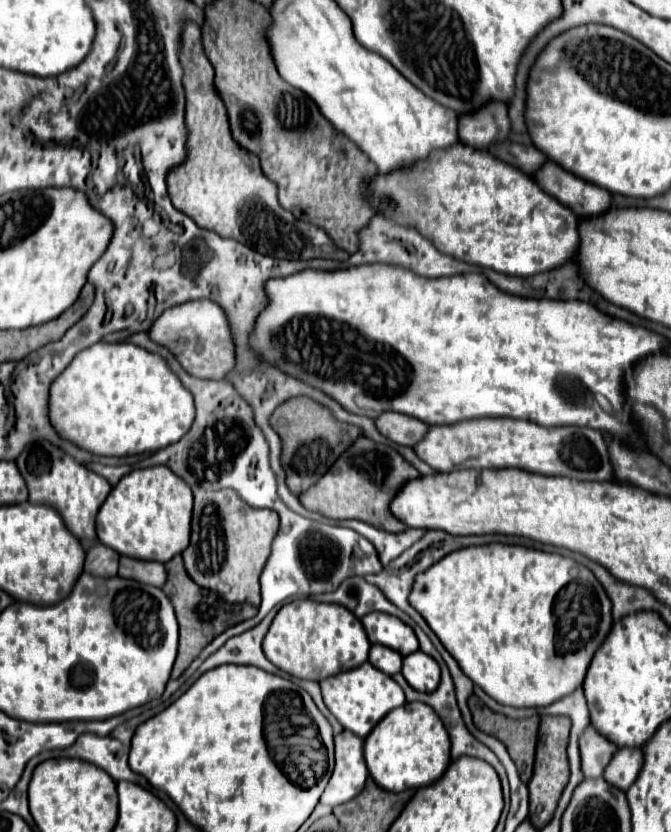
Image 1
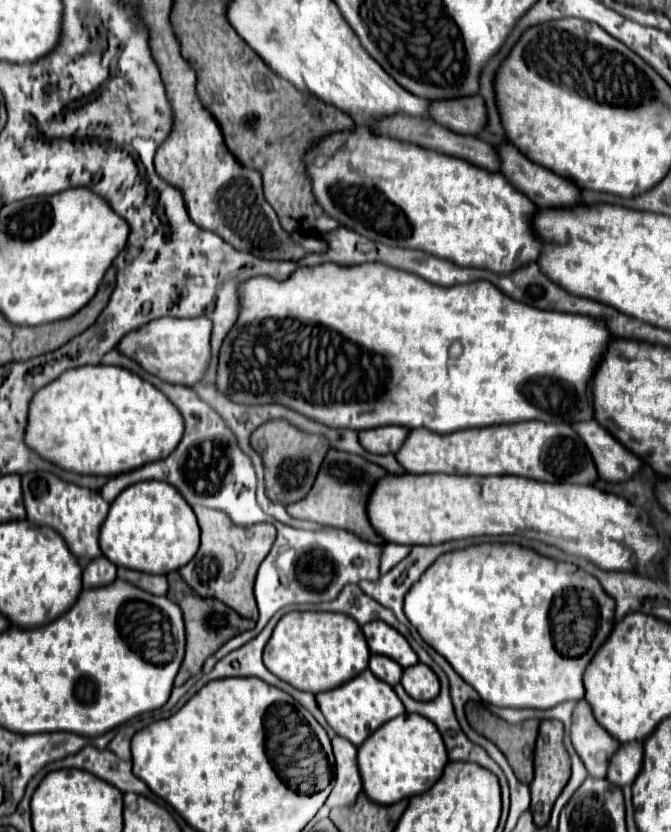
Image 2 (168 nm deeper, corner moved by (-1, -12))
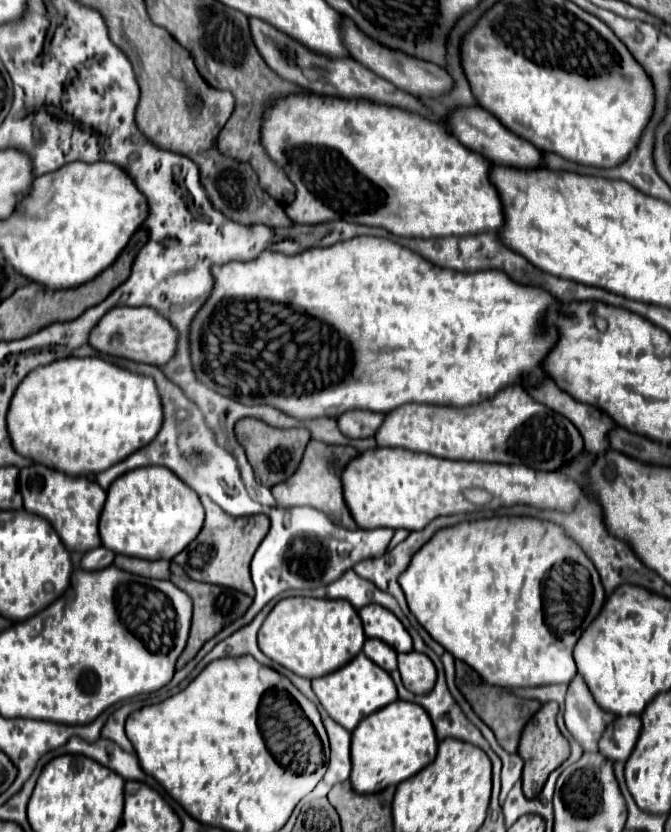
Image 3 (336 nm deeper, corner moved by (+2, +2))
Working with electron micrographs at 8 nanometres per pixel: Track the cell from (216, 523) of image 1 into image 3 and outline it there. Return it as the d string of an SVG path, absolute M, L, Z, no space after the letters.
M200 496L206 510L206 520L200 534L174 558L184 572L198 582L228 586L248 596L254 596L254 584L250 580L250 560L270 530L270 518L266 514L254 514L248 518L232 518L208 496Z

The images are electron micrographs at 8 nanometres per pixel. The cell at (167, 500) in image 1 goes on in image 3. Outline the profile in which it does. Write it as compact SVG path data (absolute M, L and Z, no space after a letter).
M144 466L122 474L108 488L100 516L100 538L102 544L112 548L116 554L148 560L172 560L194 540L202 522L204 508L192 488L164 466Z

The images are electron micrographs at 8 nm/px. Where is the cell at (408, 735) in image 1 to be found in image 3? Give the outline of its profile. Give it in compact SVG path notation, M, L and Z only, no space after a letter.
M396 700L382 710L366 716L352 732L352 774L350 782L360 794L374 794L392 784L412 778L416 772L432 764L438 752L436 730L428 712L414 702Z

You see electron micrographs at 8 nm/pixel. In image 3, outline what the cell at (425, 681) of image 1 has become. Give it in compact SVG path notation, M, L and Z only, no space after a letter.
M406 652L398 654L398 670L404 686L414 694L428 694L436 682L436 668L426 654Z

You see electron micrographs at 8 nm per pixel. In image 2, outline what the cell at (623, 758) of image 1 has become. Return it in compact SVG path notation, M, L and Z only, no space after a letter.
M627 742L621 744L619 750L609 760L607 780L615 786L633 784L643 764L643 742Z

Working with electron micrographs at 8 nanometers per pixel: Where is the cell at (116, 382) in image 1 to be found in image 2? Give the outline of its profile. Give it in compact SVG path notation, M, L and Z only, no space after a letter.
M83 366L63 372L59 378L39 388L29 404L25 442L43 460L83 476L117 476L147 462L167 458L183 436L183 416L171 406L167 396L137 374L119 366Z

